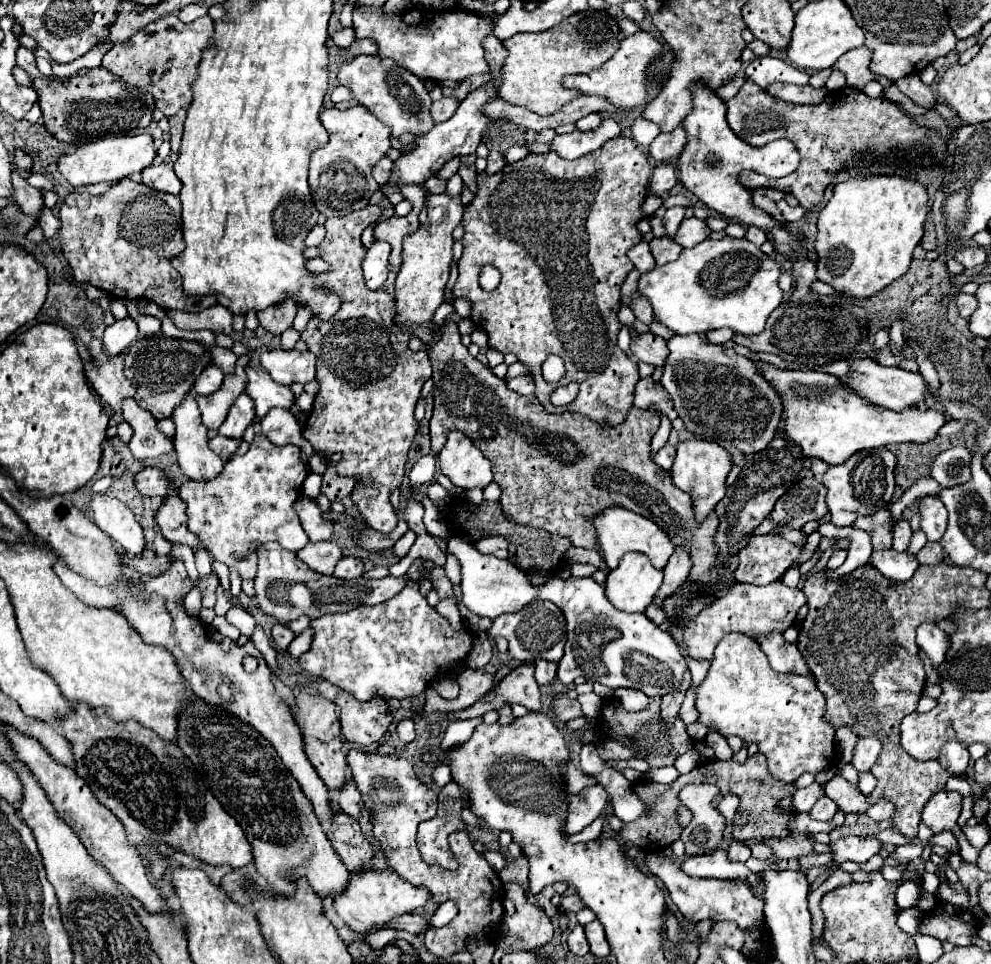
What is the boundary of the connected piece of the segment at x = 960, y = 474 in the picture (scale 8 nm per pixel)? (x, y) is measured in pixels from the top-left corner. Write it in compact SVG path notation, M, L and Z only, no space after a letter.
M951 447L941 451L931 463L931 477L945 489L967 483L971 479L971 451L967 447Z

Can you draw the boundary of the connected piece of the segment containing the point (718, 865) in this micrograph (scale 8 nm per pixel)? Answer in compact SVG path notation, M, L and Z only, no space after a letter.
M715 849L713 853L705 855L695 855L685 859L683 871L689 875L697 877L711 877L711 879L733 879L733 881L743 881L745 885L751 887L753 895L757 899L763 899L763 885L761 885L761 875L753 873L745 867L745 863L735 863L729 861L727 849Z

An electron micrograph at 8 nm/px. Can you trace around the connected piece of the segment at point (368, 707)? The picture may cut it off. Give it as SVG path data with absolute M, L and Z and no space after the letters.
M339 693L335 705L341 713L343 735L351 743L371 745L381 741L393 721L389 703L383 697L373 697L371 701L361 703L351 693Z

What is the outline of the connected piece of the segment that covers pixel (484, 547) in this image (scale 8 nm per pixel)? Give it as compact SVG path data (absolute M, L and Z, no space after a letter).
M483 537L483 541L475 541L473 547L483 555L495 555L495 557L507 557L507 545L509 541L505 537Z

